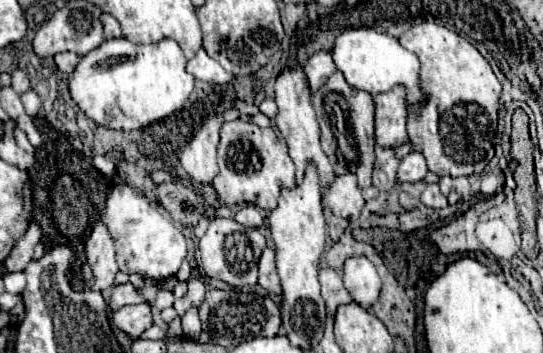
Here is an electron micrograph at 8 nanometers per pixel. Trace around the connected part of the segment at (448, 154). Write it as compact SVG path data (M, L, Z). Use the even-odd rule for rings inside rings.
M420 20L410 30L400 36L400 44L410 52L418 54L422 62L422 90L428 92L430 100L420 110L408 110L408 136L410 142L416 146L418 152L424 154L428 168L438 176L472 176L480 174L486 164L494 156L494 140L496 140L496 126L498 126L498 96L502 91L502 84L498 82L496 74L492 72L488 60L458 32L448 30L435 21Z

